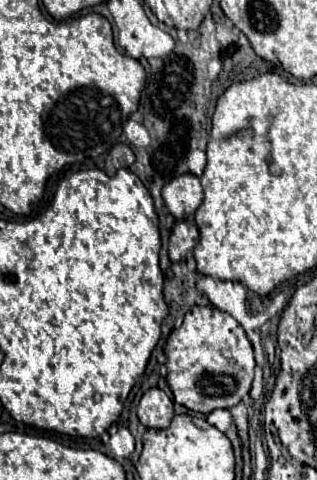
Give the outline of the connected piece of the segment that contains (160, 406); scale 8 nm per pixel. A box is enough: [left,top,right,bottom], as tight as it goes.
[138,387,174,429]

